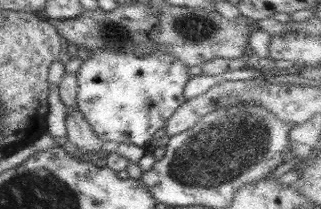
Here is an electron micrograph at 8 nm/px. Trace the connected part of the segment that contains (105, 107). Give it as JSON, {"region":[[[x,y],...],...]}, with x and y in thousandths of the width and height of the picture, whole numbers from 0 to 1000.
{"region":[[[495,234],[467,244],[449,268],[371,239],[293,239],[237,349],[243,388],[237,512],[252,526],[287,627],[315,675],[358,675],[452,708],[477,646],[505,608],[517,608],[523,569],[579,478],[573,416],[592,383],[589,325],[551,273]]]}

